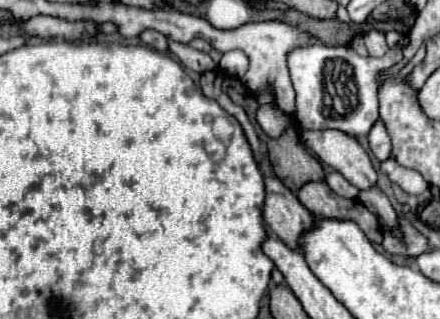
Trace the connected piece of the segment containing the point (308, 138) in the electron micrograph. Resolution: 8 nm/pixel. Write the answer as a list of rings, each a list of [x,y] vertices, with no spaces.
[[[329,129],[329,131],[305,131],[301,139],[323,163],[343,173],[343,177],[357,189],[373,189],[379,185],[377,171],[369,155],[353,137]]]

